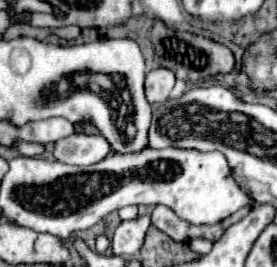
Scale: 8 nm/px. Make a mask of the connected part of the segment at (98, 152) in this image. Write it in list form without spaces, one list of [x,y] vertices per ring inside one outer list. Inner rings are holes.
[[[72,134],[68,138],[62,138],[54,146],[56,160],[64,164],[96,164],[104,160],[112,152],[112,146],[108,146],[108,140],[102,134],[88,136],[88,134]]]

